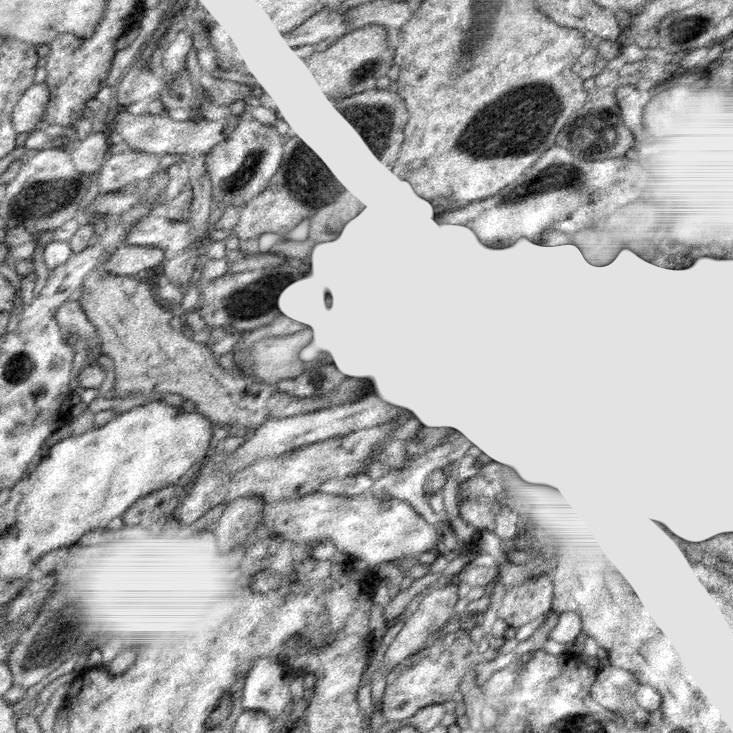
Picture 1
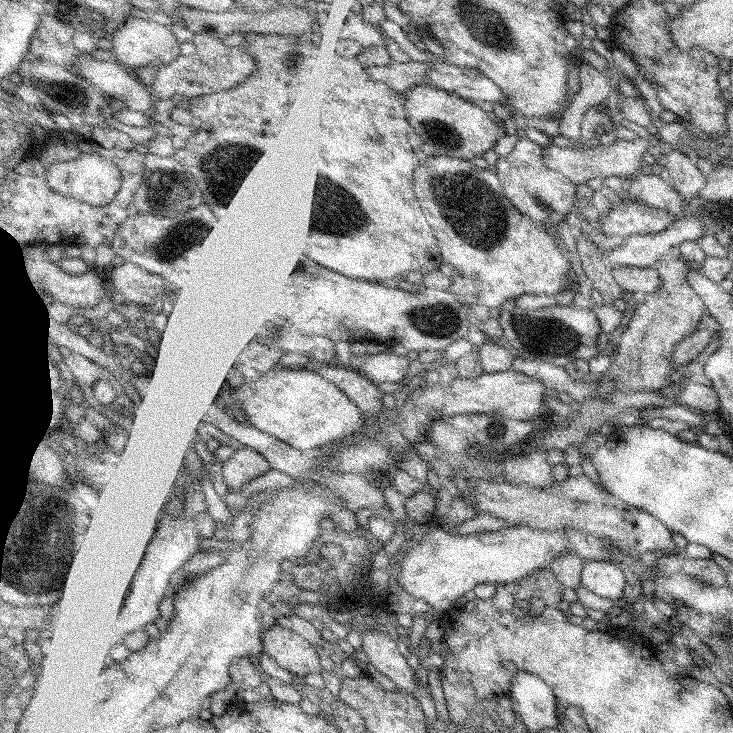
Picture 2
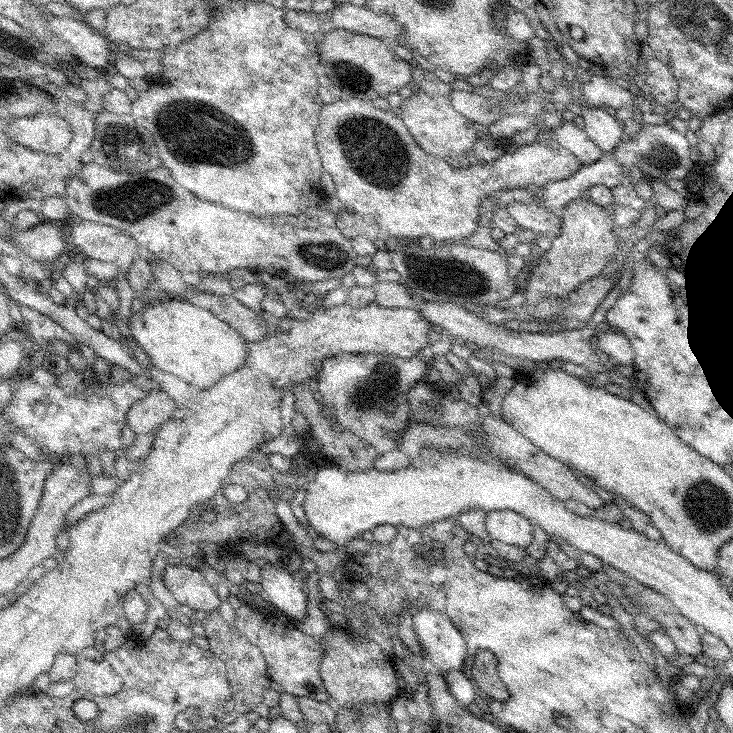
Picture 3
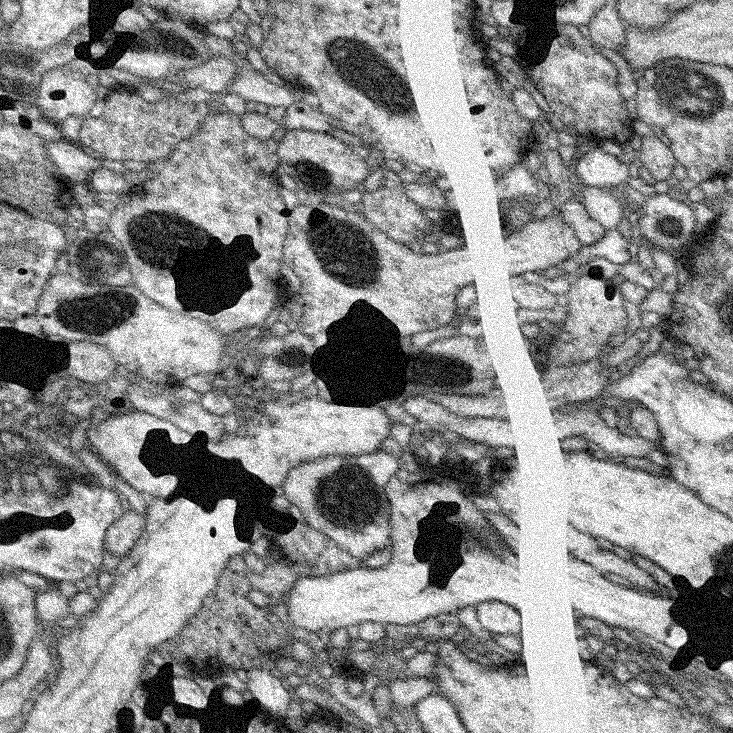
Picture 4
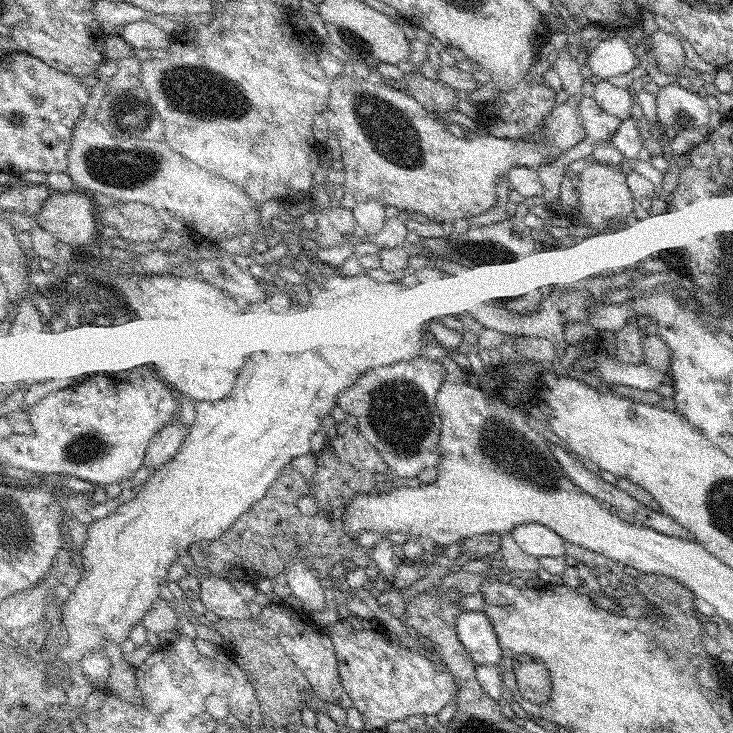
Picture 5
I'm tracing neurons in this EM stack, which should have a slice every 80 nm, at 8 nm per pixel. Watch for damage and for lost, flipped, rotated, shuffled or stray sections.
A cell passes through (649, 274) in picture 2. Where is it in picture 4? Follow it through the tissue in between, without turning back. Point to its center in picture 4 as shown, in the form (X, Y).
(529, 296)

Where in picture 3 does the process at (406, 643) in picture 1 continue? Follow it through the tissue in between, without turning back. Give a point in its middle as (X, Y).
(285, 594)

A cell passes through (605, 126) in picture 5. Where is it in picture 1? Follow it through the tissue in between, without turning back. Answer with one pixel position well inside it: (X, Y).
(118, 171)

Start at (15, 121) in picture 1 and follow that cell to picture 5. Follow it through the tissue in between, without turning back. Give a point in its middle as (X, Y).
(671, 56)

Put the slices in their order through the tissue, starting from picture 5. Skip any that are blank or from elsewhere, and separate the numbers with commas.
5, 4, 3, 2, 1

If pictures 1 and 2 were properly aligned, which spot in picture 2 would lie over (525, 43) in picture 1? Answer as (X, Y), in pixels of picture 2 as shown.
(251, 105)

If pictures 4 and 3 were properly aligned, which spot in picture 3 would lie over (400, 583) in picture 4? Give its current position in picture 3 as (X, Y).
(414, 488)

